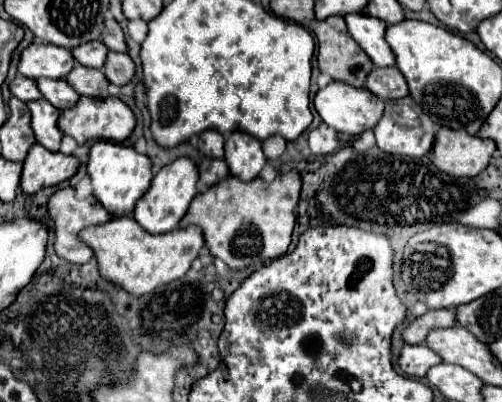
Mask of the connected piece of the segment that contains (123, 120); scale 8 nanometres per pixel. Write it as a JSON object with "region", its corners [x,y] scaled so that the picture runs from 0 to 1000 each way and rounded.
{"region":[[[159,241],[155,256],[139,271],[127,271],[116,296],[116,316],[124,331],[139,336],[151,346],[155,361],[167,361],[179,346],[211,346],[211,351],[231,351],[243,356],[267,321],[271,296],[239,246],[231,241],[211,241],[211,246],[191,246],[191,241]]]}

